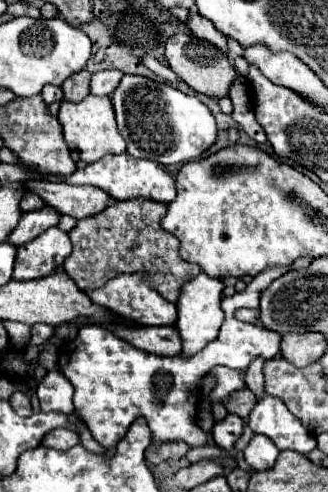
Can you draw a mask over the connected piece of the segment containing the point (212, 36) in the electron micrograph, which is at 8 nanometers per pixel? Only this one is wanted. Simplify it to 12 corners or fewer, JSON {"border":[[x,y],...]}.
{"border":[[191,16],[193,36],[227,52],[227,40],[209,20]]}

